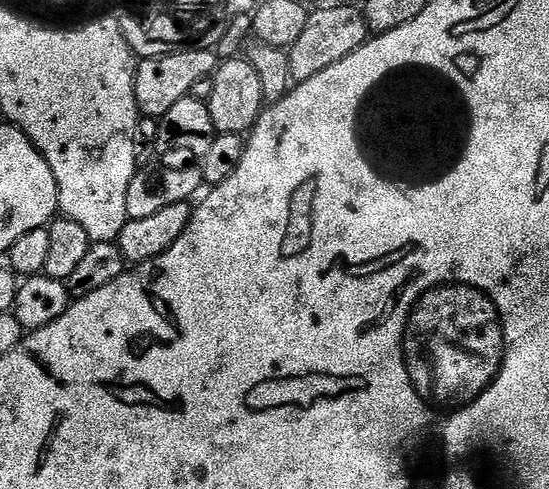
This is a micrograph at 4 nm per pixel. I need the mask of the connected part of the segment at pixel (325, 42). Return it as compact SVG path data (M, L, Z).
M336 4L333 8L320 8L309 11L306 27L303 28L298 42L287 49L290 58L290 74L296 84L306 82L322 70L330 70L342 58L354 54L362 45L370 39L368 23L364 21L363 11L359 7L351 8L348 4Z

